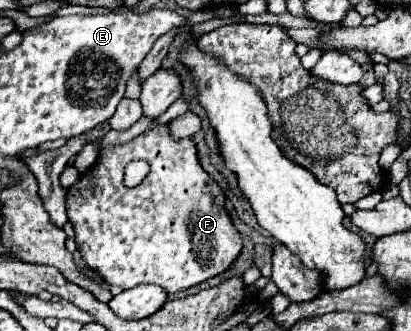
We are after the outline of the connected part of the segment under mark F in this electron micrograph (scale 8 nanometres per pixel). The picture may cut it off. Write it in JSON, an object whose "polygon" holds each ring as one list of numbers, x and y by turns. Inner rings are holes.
{"polygon":[[159,124,127,144,105,146,97,162,67,188,67,216,75,228,75,242,85,266,99,272,107,284,133,288,139,284,157,284,167,294,181,292,231,266,243,248,227,210,221,186,203,170,193,138,175,140,167,124],[133,160,147,160,149,174,135,188,125,188,125,166]]}

